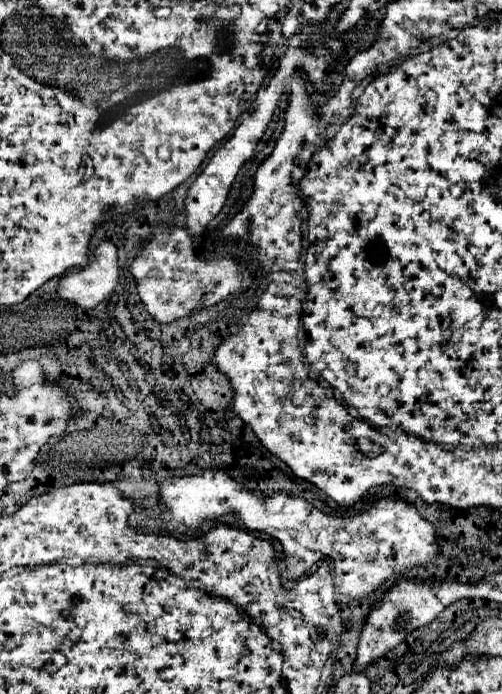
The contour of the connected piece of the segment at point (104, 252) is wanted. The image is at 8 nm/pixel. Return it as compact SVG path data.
M102 241L86 267L66 273L58 283L58 295L82 309L94 309L102 303L118 283L116 247Z

